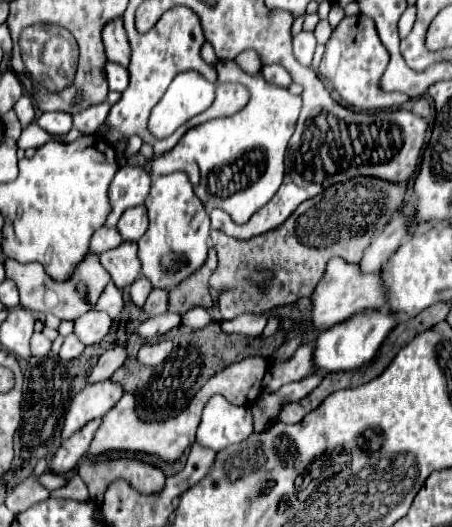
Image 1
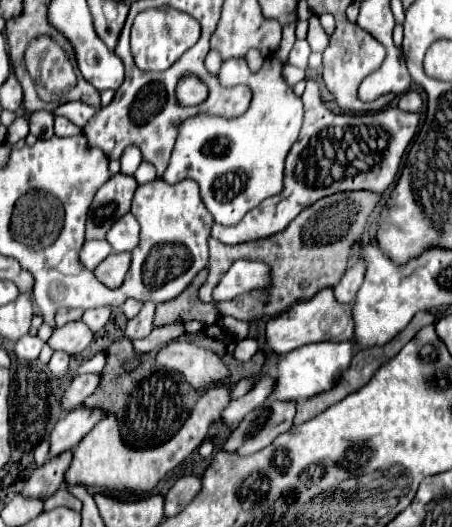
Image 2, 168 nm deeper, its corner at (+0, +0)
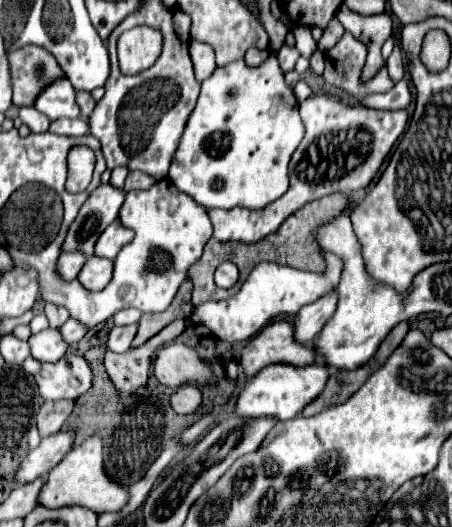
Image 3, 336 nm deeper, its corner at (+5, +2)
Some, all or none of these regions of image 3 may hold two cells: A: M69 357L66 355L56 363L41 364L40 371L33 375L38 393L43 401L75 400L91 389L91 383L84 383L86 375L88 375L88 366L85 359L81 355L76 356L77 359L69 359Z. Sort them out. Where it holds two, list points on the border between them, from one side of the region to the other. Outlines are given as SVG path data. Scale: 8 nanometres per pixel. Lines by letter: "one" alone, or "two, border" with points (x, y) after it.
A: one

